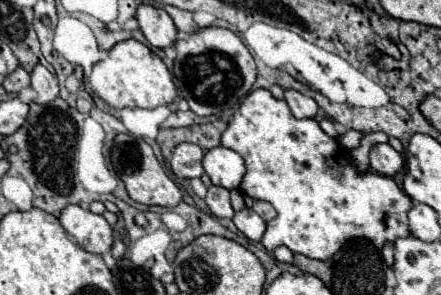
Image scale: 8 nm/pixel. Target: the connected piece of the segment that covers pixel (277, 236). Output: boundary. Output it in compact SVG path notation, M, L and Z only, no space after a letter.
M253 90L245 96L233 116L233 122L229 122L227 130L223 132L221 144L245 160L247 174L241 182L241 192L253 200L265 200L277 210L277 218L267 222L267 230L261 238L261 244L269 252L273 252L277 246L287 246L291 252L307 258L327 260L355 236L363 236L375 246L383 248L385 242L411 234L407 228L407 208L411 208L413 202L401 192L395 180L375 172L359 176L349 160L347 148L343 148L335 138L329 138L315 120L297 120L287 108L287 102L275 100L269 90Z

